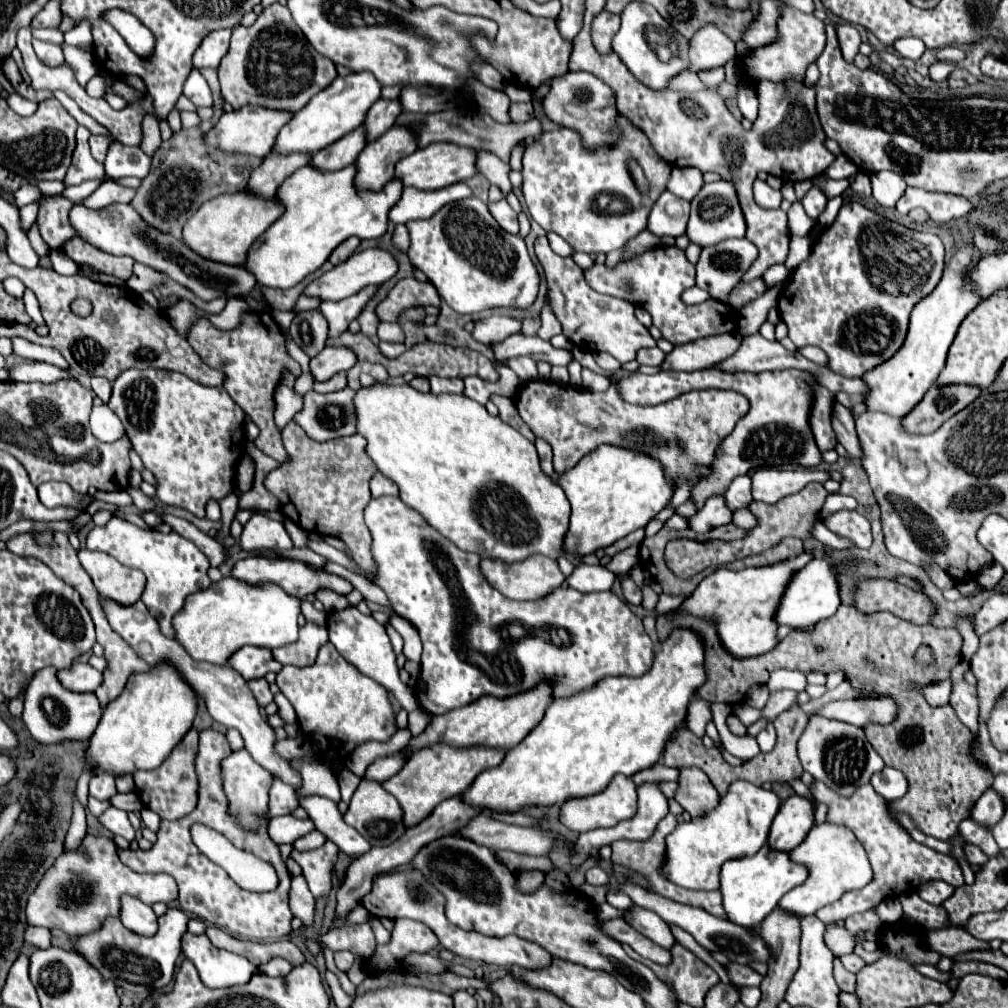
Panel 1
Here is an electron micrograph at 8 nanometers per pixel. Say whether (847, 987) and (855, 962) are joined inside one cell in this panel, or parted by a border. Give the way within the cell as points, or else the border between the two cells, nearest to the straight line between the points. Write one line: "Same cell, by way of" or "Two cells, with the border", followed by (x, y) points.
Two cells, with the border (840, 958), (841, 963), (845, 966), (845, 969), (847, 969), (847, 971), (850, 971), (851, 973), (856, 974)

